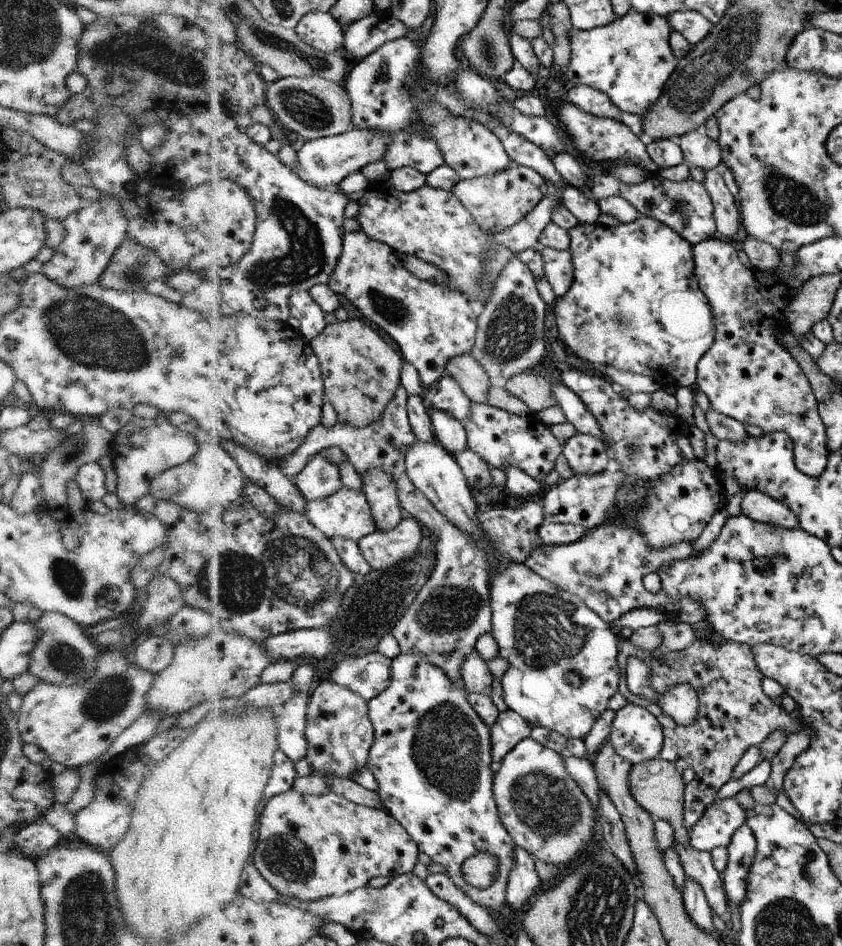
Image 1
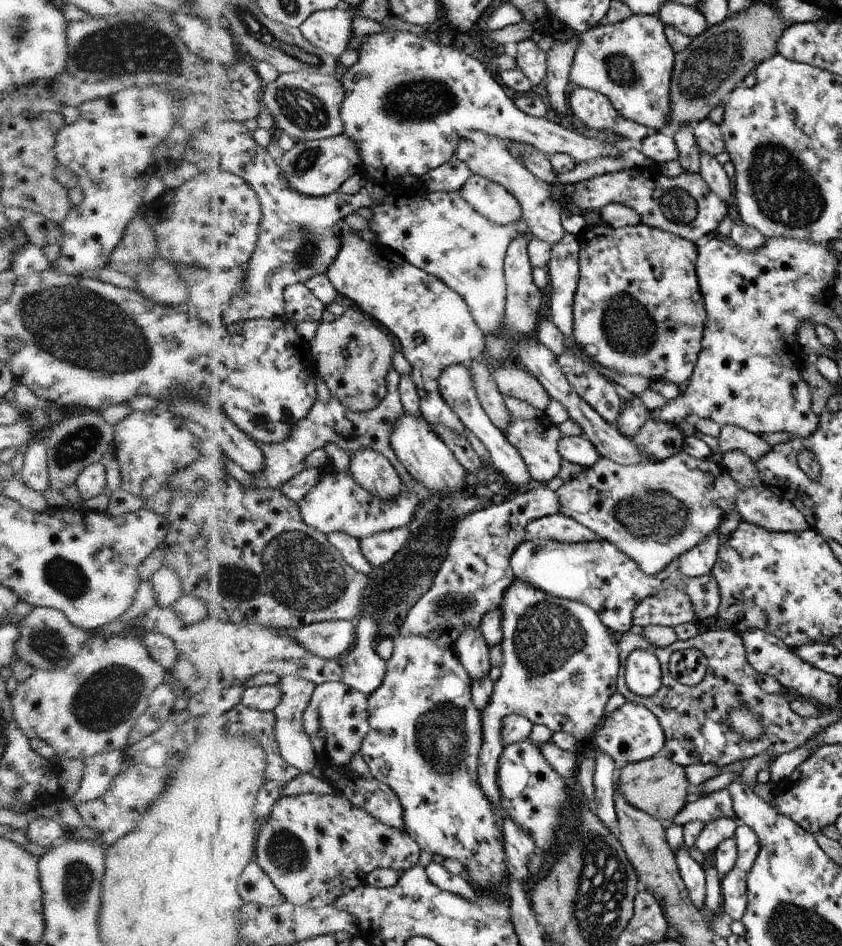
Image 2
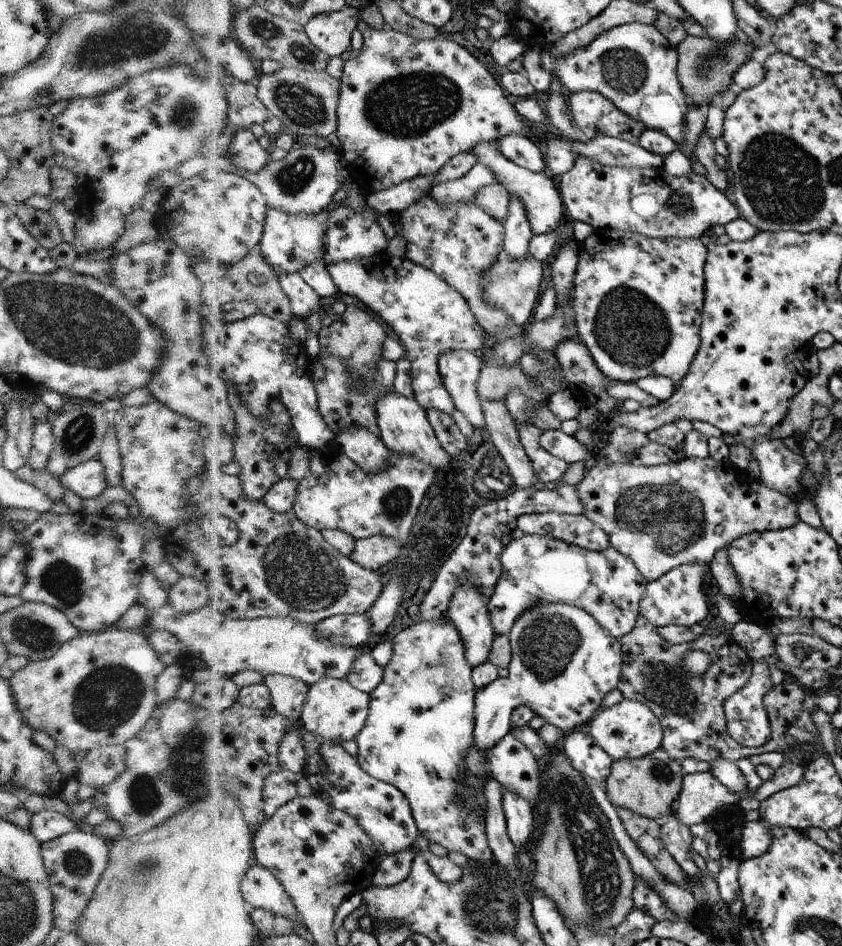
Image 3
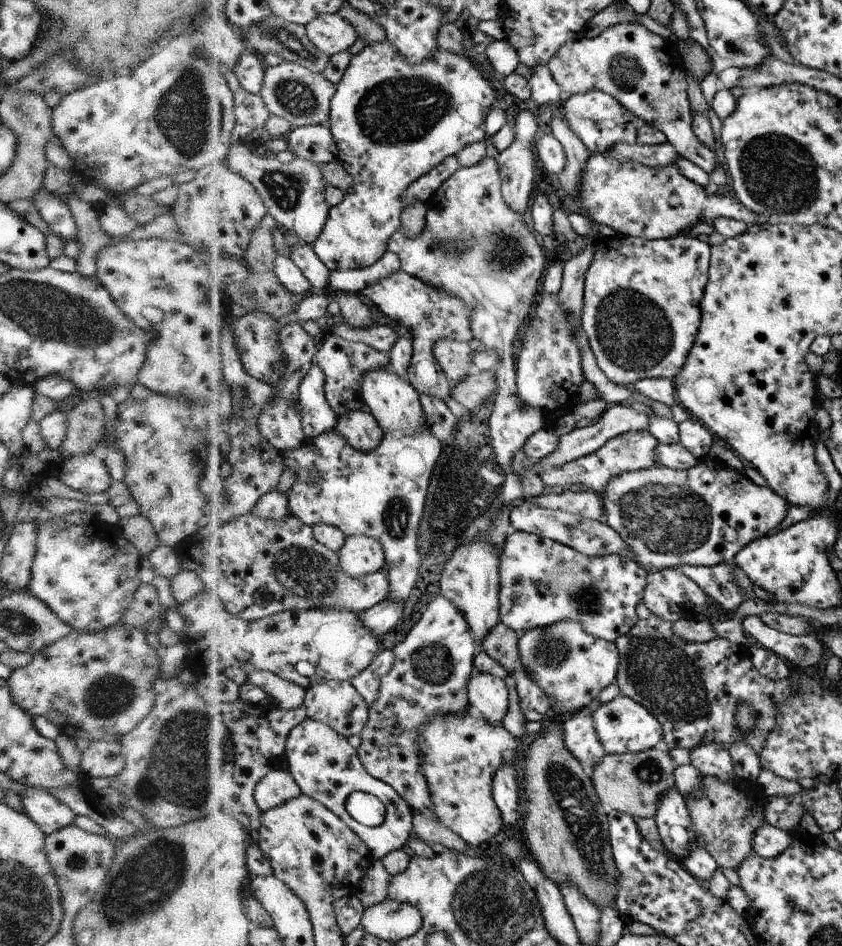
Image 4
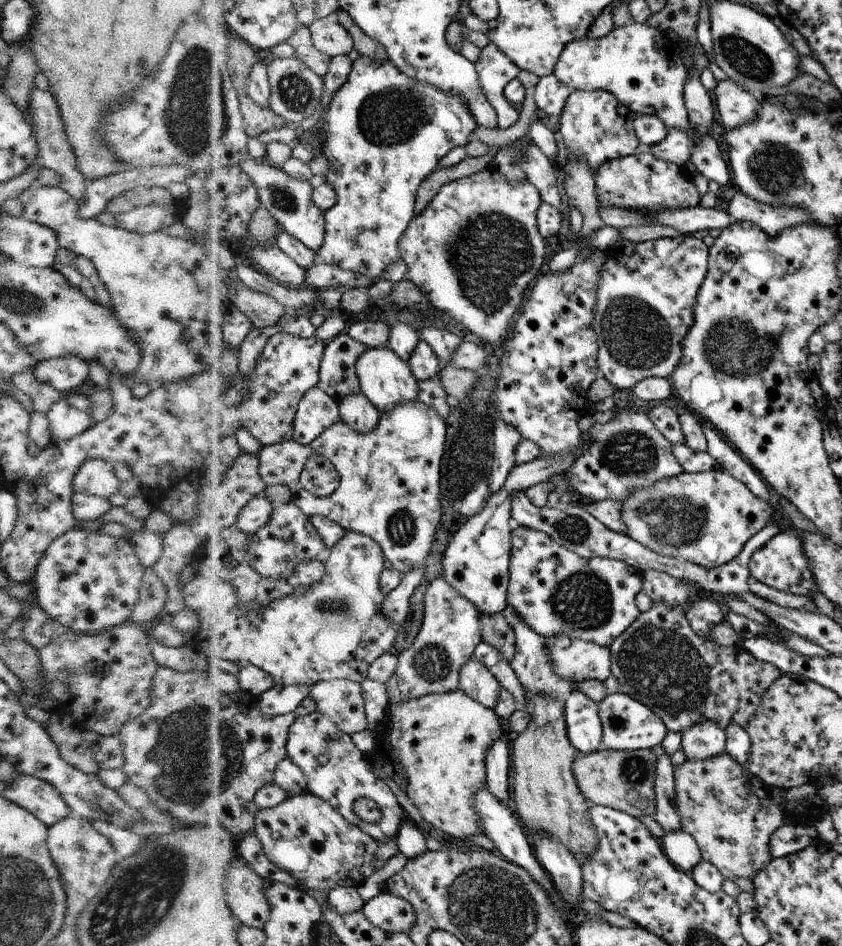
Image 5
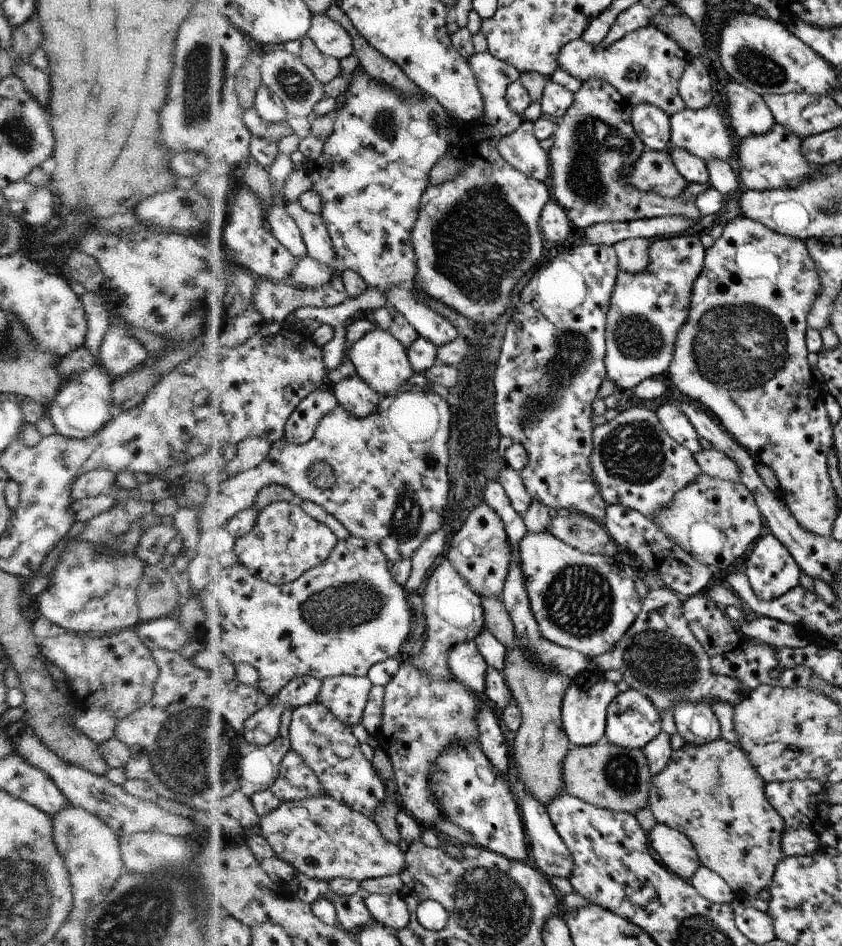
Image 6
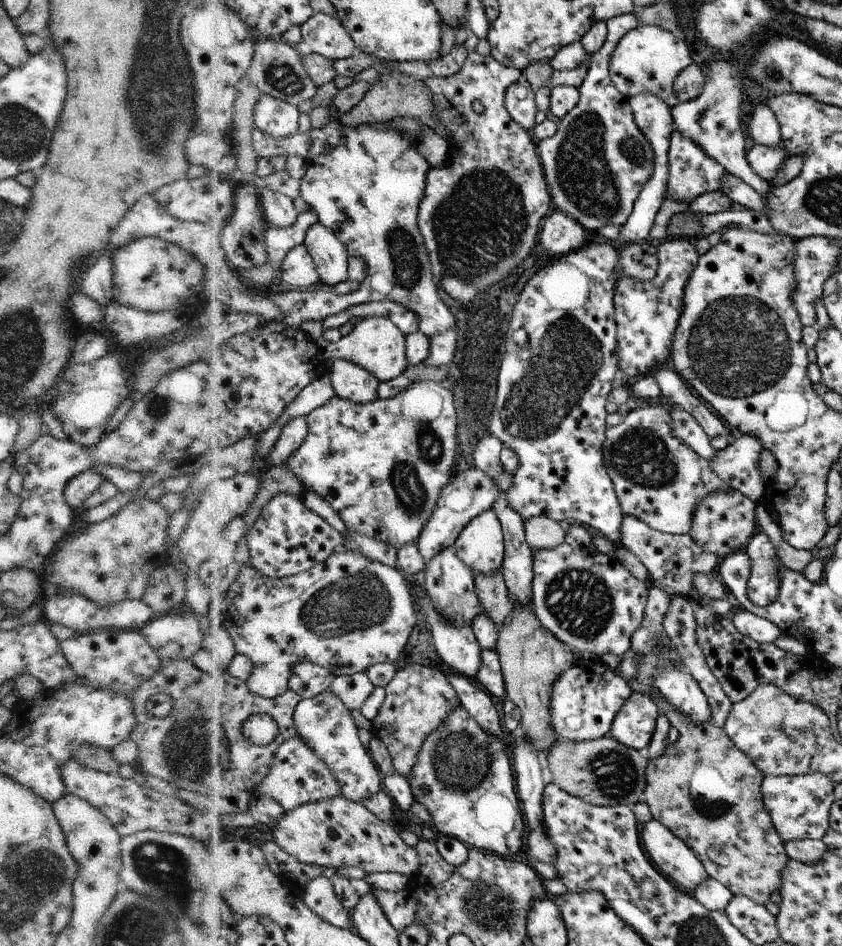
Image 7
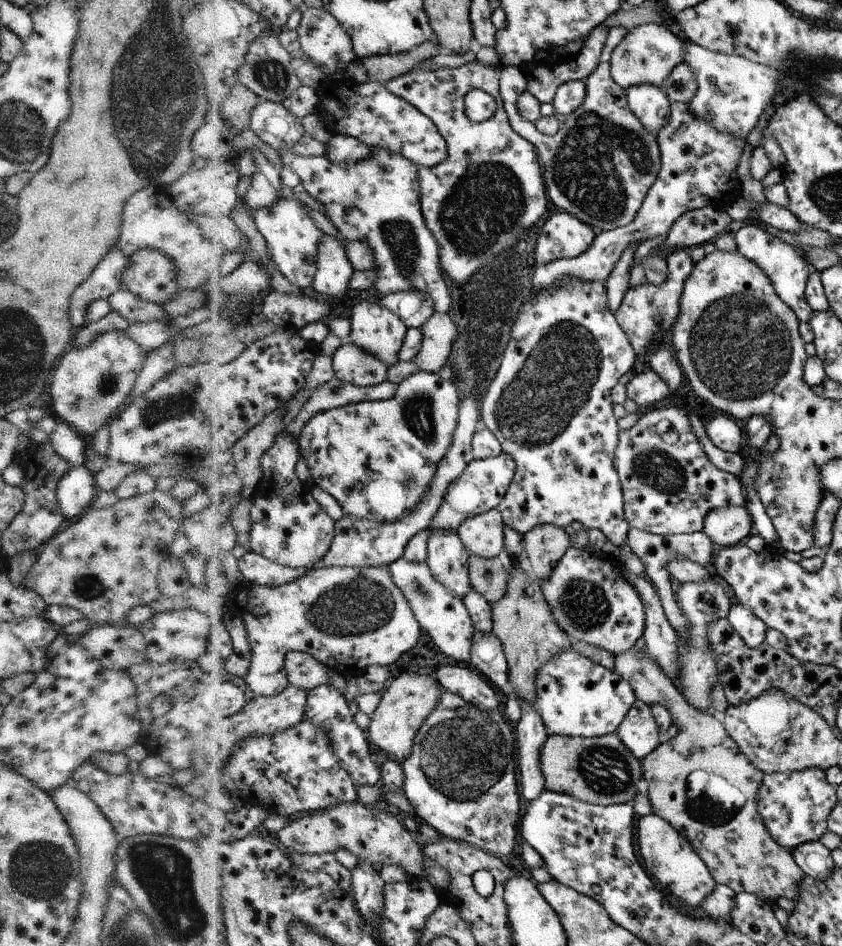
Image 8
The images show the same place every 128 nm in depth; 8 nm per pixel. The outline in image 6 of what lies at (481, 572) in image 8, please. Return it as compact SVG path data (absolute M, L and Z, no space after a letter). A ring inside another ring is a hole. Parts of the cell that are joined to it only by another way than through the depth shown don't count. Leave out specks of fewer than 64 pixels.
M481 596L481 600L484 604L485 630L494 634L500 640L500 644L504 644L505 649L510 650L517 646L514 624L504 602L494 596Z

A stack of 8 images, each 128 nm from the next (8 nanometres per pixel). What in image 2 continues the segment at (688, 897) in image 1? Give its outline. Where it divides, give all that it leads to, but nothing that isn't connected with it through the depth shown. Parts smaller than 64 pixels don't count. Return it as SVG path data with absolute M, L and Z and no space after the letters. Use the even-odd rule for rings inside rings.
M686 846L676 853L677 865L680 868L681 878L685 882L689 897L701 912L706 913L704 900L706 898L705 877L706 872L703 866L696 862L686 850Z

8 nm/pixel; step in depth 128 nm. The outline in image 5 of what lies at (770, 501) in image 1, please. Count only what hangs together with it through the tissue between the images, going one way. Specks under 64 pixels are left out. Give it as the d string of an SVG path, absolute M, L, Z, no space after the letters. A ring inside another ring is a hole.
M716 469L697 473L682 472L680 476L672 478L666 477L665 480L658 481L656 486L638 489L637 492L633 494L633 497L626 497L625 501L620 502L620 504L621 519L626 527L625 533L632 540L638 541L640 544L643 544L646 548L649 548L660 556L668 558L678 557L682 560L703 566L704 568L717 567L732 561L734 557L737 557L741 553L744 546L765 528L766 524L768 524L768 522L772 520L772 516L774 516L774 508L772 508L772 505L765 499L758 498L758 495L755 495L741 479L734 478L734 475L731 475L728 471L716 472Z

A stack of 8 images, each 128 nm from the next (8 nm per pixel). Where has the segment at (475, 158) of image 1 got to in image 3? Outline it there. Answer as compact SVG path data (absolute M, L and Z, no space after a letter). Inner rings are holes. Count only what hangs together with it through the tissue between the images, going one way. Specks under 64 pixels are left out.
M484 141L474 145L471 152L476 157L477 163L492 168L498 183L502 183L514 197L522 200L534 235L556 230L560 225L560 217L566 212L566 208L562 202L561 194L558 193L558 189L548 172L535 173L518 166L502 154L493 141Z

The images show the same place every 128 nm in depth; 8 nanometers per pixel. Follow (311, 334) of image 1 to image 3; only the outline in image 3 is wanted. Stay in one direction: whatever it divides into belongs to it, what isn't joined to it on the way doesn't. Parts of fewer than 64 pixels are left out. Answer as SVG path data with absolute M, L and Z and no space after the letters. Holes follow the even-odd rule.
M283 274L281 283L291 298L293 311L298 319L306 320L310 314L320 312L322 297L320 293L304 280L303 274Z

